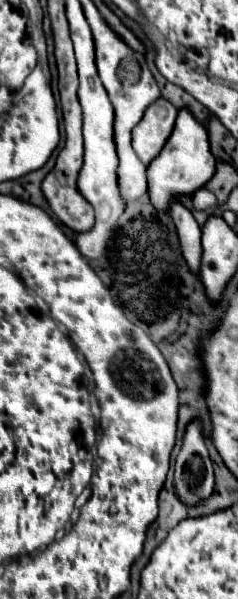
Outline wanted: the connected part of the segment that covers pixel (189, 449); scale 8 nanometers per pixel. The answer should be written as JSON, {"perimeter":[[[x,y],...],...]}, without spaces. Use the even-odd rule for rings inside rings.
{"perimeter":[[[193,420],[185,432],[183,446],[175,462],[175,492],[183,504],[197,506],[213,494],[213,488],[213,464],[203,442],[201,426]]]}

